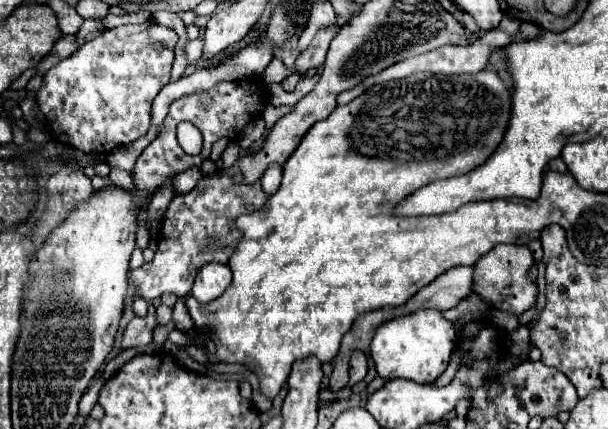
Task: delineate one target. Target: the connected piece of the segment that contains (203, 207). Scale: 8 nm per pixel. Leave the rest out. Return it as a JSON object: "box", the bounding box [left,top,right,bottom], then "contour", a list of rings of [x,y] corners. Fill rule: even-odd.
{"box":[132,173,266,301],"contour":[[[216,173],[212,177],[202,177],[198,185],[186,193],[176,195],[162,219],[158,251],[150,263],[132,271],[136,291],[146,301],[160,297],[162,293],[174,293],[176,297],[186,297],[194,285],[196,273],[208,263],[228,265],[242,233],[236,231],[236,217],[262,209],[266,203],[266,193],[260,183],[246,185],[238,183],[228,175]]]}

